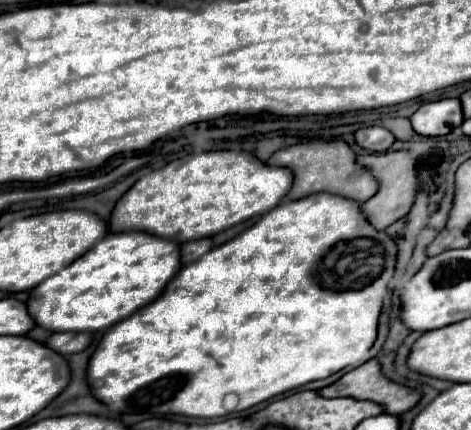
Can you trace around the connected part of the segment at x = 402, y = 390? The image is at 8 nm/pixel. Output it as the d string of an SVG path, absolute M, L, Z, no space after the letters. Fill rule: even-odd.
M372 358L372 360L364 362L362 366L346 372L340 380L336 380L334 384L322 388L320 394L326 396L326 398L352 396L352 398L358 398L358 400L374 400L374 402L378 402L378 404L382 404L386 408L386 414L404 414L410 408L414 408L420 402L420 398L422 398L422 392L420 390L416 390L416 388L410 390L410 388L406 388L402 384L396 384L390 378L386 378L382 374L382 366L380 366L380 360L378 358Z

